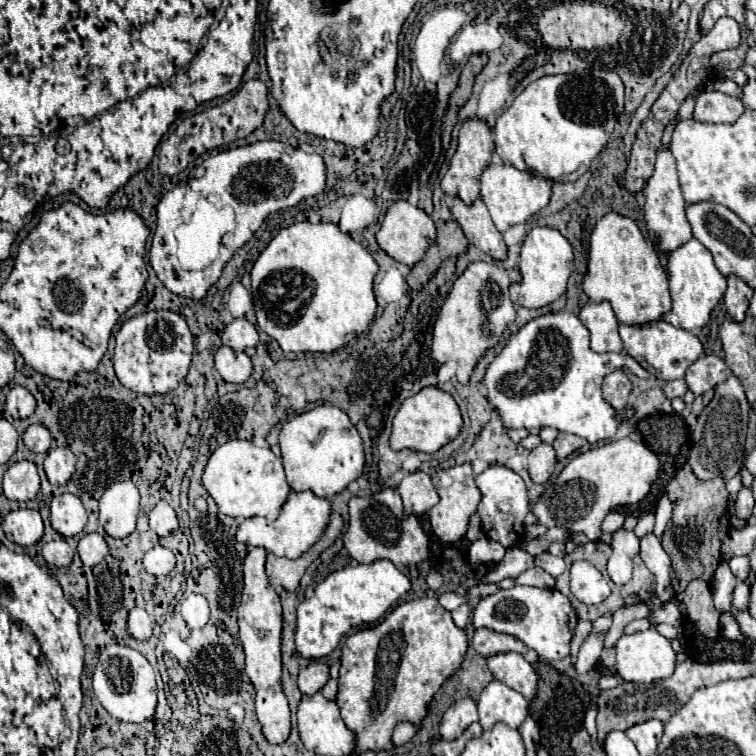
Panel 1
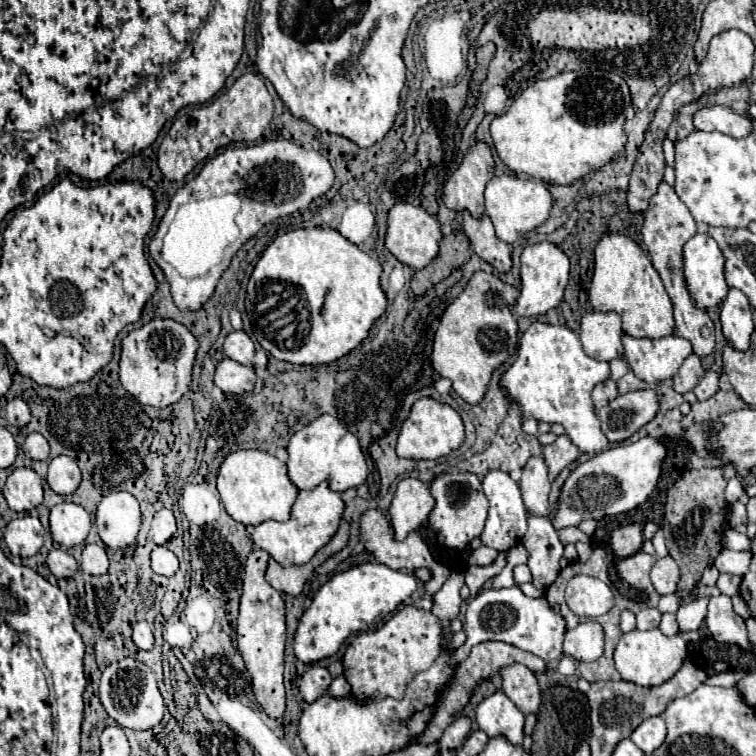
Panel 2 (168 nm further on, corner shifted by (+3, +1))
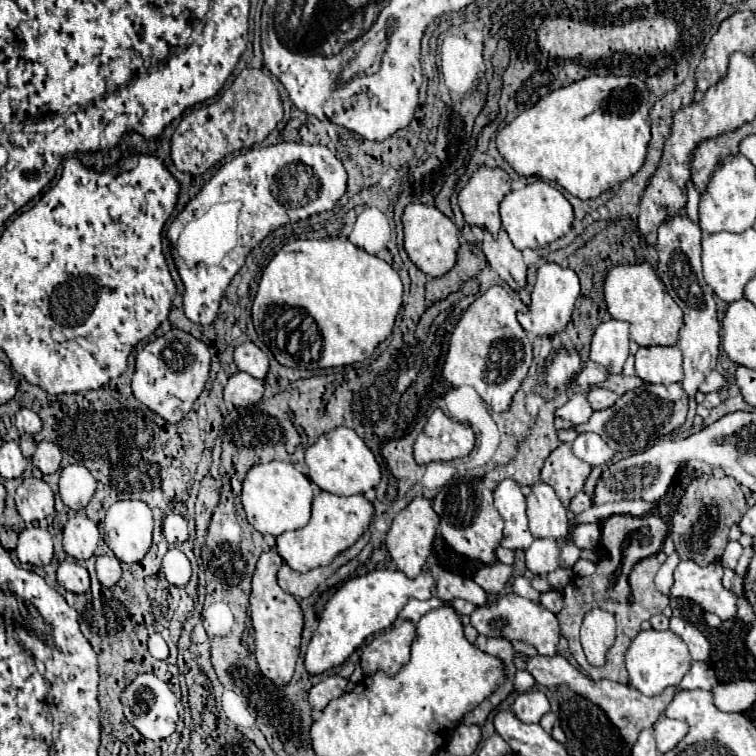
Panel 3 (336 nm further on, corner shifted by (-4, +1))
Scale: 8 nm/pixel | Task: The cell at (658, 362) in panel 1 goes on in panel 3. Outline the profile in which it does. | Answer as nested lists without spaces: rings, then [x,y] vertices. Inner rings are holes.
[[[640,347],[636,351],[636,375],[644,383],[676,383],[684,379],[680,347]]]

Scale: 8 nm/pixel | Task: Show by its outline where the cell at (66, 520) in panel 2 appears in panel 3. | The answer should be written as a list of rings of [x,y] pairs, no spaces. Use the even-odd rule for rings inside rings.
[[[78,511],[68,519],[64,527],[64,551],[78,561],[86,561],[94,555],[100,533],[94,521],[86,517],[84,511]]]

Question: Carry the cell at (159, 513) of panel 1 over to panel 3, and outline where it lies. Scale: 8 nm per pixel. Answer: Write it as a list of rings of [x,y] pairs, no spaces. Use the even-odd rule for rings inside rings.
[[[170,513],[166,519],[164,519],[164,529],[162,529],[166,541],[170,545],[182,545],[186,539],[188,539],[188,523],[182,515],[176,515],[176,513]]]

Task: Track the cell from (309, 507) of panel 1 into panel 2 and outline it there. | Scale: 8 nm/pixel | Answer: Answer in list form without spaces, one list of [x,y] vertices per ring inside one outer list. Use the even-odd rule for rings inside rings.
[[[323,481],[319,487],[311,489],[311,491],[299,491],[295,505],[291,507],[291,517],[289,521],[263,521],[255,527],[251,527],[251,541],[265,549],[279,565],[287,567],[287,565],[301,565],[307,563],[315,551],[319,551],[329,539],[331,535],[335,535],[341,515],[343,515],[343,507],[345,503],[341,501],[341,495],[329,489],[329,481]]]

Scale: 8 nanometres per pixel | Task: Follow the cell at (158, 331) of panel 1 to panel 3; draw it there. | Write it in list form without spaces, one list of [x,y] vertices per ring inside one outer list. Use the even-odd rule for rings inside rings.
[[[172,329],[166,335],[150,341],[136,357],[136,373],[132,377],[132,391],[138,401],[142,401],[150,411],[166,419],[168,423],[182,421],[192,409],[198,395],[204,391],[210,373],[210,353],[208,347],[196,337]]]

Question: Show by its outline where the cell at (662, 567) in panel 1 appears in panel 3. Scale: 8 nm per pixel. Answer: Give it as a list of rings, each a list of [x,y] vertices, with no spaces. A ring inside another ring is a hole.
[[[680,561],[674,571],[670,595],[698,603],[704,611],[716,613],[722,621],[728,621],[736,615],[738,595],[730,595],[730,591],[722,587],[722,571],[724,567],[720,563],[700,567],[690,561]]]

